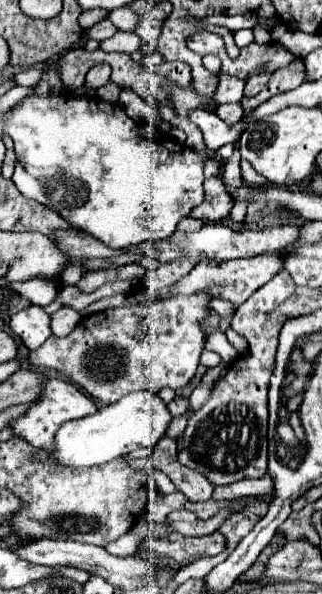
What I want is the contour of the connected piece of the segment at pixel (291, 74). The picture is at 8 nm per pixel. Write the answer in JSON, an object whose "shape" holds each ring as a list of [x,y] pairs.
{"shape":[[[296,58],[296,60],[294,60],[292,64],[288,64],[286,68],[276,70],[276,72],[272,74],[270,82],[266,84],[266,88],[264,88],[260,94],[252,96],[252,98],[244,98],[244,100],[242,100],[242,106],[244,106],[244,108],[246,108],[246,106],[256,108],[256,106],[260,106],[264,100],[276,96],[278,92],[288,92],[288,90],[298,88],[298,86],[302,84],[302,78],[304,78],[304,70],[302,70],[302,68],[304,68],[304,60],[302,60],[302,58]]]}

